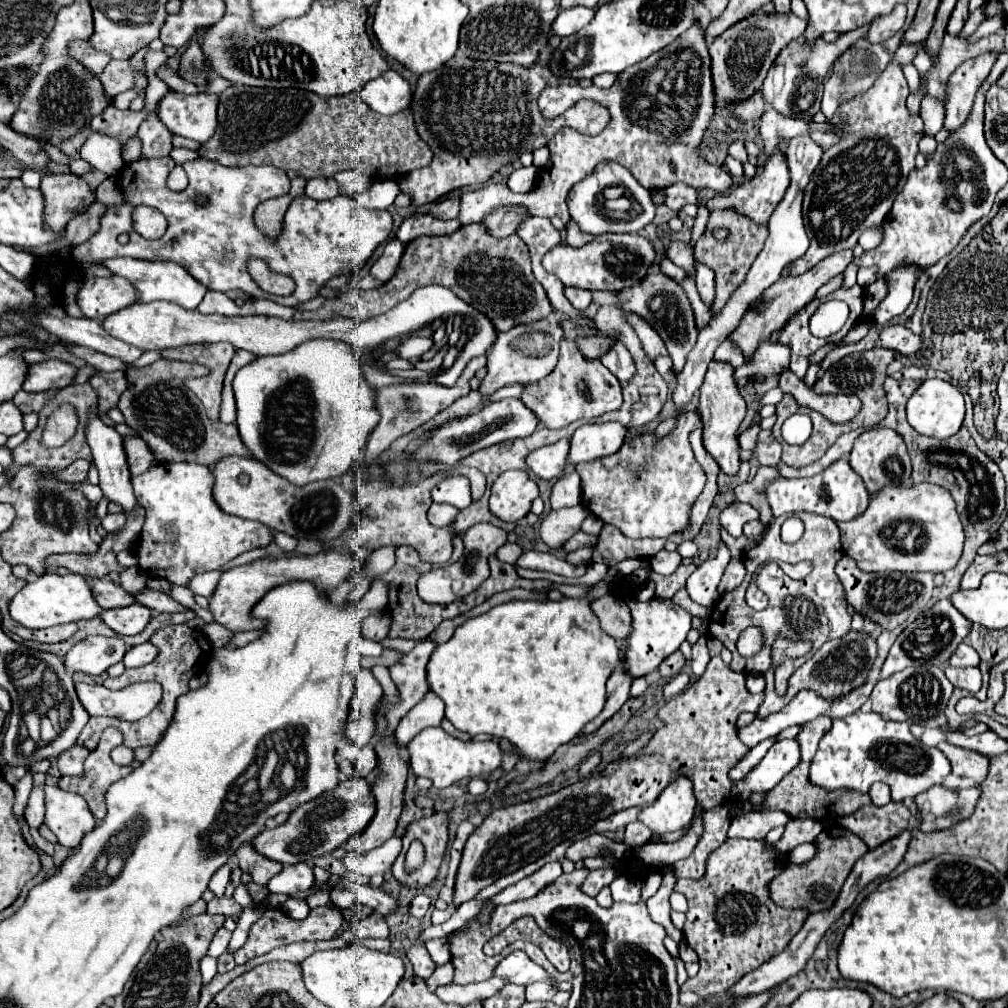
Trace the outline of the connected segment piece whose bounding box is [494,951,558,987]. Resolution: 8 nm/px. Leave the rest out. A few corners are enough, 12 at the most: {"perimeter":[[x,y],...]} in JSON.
{"perimeter":[[514,951],[498,963],[494,977],[516,985],[544,981],[558,987],[528,955]]}

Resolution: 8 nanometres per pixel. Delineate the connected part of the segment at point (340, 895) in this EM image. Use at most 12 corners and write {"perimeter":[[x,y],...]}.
{"perimeter":[[340,889],[330,891],[330,899],[340,909],[352,909],[356,895]]}

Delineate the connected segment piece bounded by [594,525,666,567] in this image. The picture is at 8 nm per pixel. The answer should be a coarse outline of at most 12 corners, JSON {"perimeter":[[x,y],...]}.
{"perimeter":[[604,525],[594,563],[650,559],[666,539],[628,539]]}

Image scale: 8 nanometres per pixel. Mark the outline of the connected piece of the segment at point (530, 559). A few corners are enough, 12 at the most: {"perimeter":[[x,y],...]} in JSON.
{"perimeter":[[524,551],[520,567],[582,577],[586,567],[574,567],[550,553]]}

